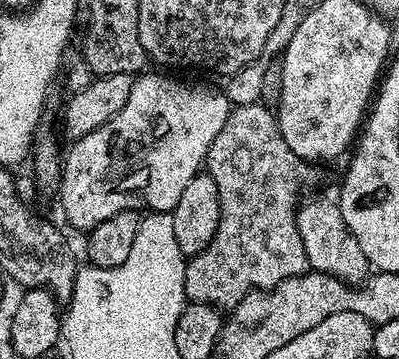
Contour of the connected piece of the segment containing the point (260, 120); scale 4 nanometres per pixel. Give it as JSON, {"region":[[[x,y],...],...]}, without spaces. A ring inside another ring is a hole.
{"region":[[[261,103],[239,104],[231,107],[224,130],[216,134],[216,142],[206,155],[205,171],[209,172],[216,190],[220,190],[220,226],[216,238],[186,262],[184,286],[187,301],[212,304],[219,310],[233,310],[250,292],[269,290],[288,280],[303,276],[310,268],[297,229],[297,212],[302,188],[318,180],[318,172],[309,160],[301,160],[278,129],[278,117]]]}

